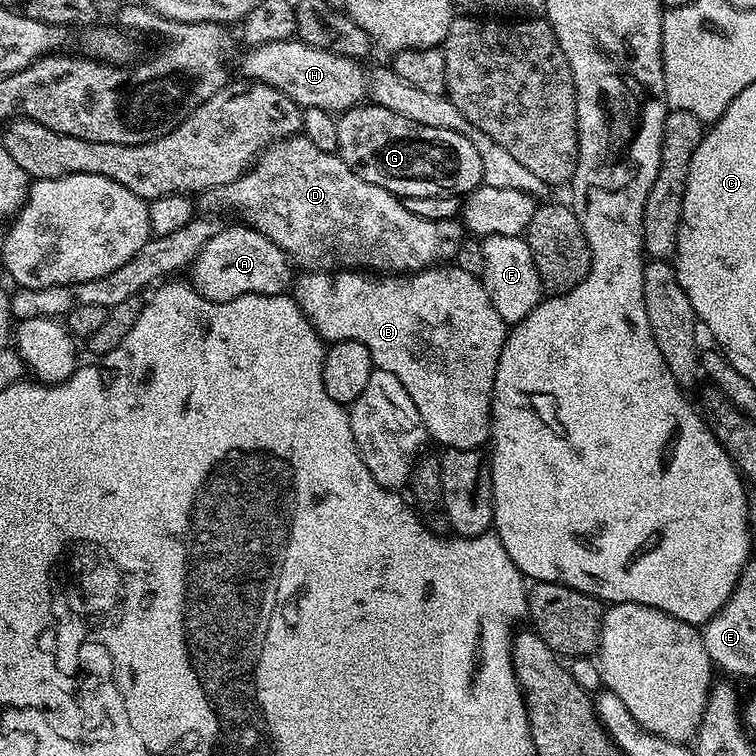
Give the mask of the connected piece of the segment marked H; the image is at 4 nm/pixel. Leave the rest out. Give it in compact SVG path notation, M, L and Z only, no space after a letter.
M299 38L254 44L240 60L241 77L257 80L284 94L301 109L318 107L331 114L355 108L368 95L368 76L359 59L342 56L331 48L315 48Z

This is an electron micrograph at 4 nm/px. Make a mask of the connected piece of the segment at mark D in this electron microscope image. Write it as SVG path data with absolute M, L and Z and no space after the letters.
M303 134L290 136L286 140L280 140L276 144L270 145L264 155L251 165L250 170L241 172L235 180L231 180L223 187L209 188L207 192L203 193L202 200L204 200L204 204L208 208L221 208L224 212L228 212L233 208L240 215L237 217L243 223L256 228L266 238L270 238L270 242L274 242L280 247L289 260L295 262L299 267L301 264L301 269L304 270L319 270L322 272L371 270L376 274L411 274L433 267L437 263L436 255L440 252L440 232L436 229L439 228L437 221L418 218L418 214L411 212L407 203L401 197L396 196L393 192L382 190L382 186L374 186L374 182L366 182L366 178L362 178L350 166L346 166L346 162L339 154L318 149Z

